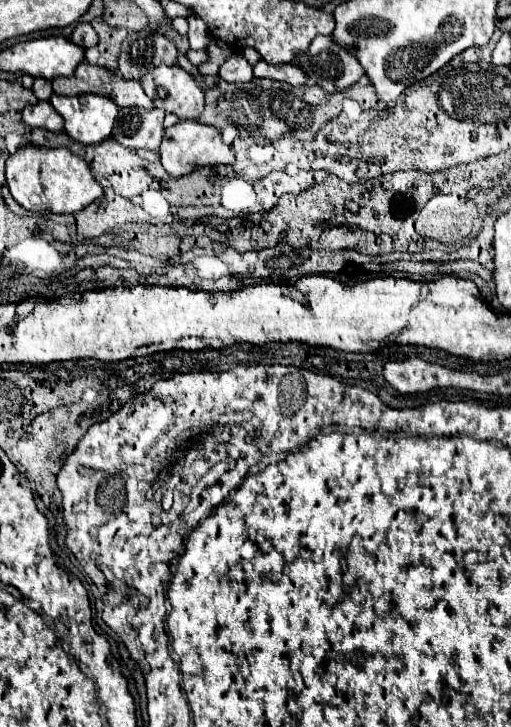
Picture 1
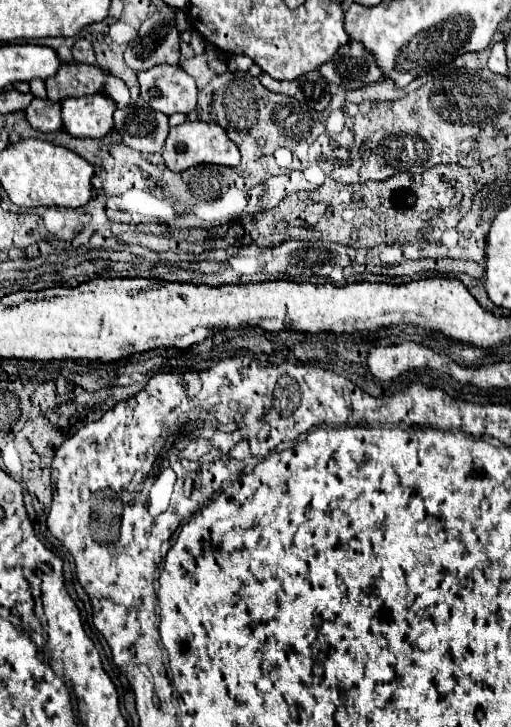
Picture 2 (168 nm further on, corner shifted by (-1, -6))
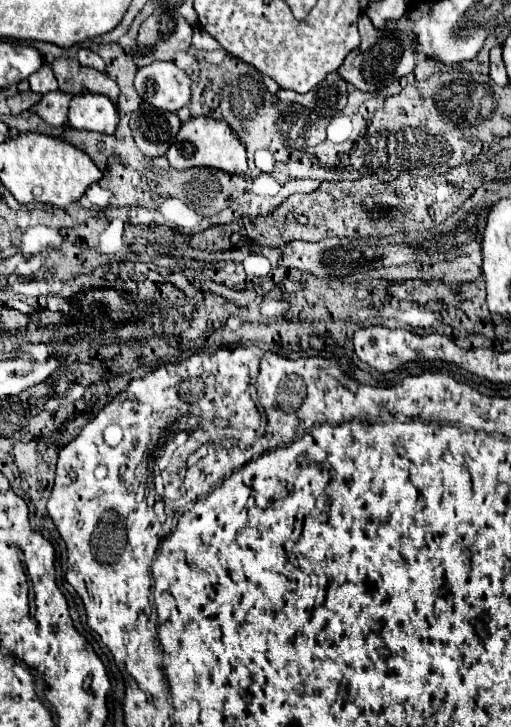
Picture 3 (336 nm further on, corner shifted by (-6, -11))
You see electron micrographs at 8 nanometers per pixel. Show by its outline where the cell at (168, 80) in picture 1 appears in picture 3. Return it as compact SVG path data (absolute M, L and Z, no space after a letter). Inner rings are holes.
M152 62L138 68L134 86L144 102L170 112L186 106L192 94L192 80L174 62Z

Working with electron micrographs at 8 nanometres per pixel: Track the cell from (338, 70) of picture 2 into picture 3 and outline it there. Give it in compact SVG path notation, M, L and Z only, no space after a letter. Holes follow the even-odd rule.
M366 14L360 16L358 28L362 32L362 46L346 56L338 74L362 92L378 92L386 88L392 80L410 74L416 66L416 36L406 36L408 32L388 32L372 26Z

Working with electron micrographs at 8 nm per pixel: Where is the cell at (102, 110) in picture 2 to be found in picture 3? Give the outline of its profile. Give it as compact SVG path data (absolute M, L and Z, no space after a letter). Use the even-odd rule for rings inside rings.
M80 94L70 102L68 122L78 130L112 134L118 126L118 110L108 96Z

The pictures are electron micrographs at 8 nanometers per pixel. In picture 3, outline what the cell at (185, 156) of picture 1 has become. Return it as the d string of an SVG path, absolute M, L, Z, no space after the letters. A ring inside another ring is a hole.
M206 116L190 118L182 124L176 142L166 152L170 166L176 170L186 170L192 166L208 166L218 168L230 174L244 174L246 172L246 148L232 132L232 128L224 120L214 120Z

